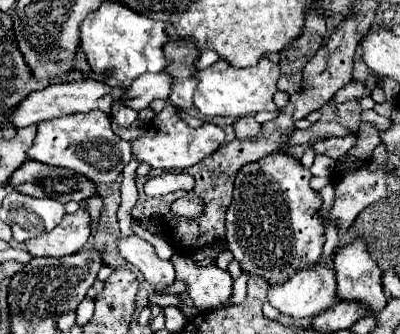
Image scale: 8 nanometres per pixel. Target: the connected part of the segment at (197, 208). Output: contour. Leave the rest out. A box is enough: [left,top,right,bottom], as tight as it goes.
[172,193,204,219]

